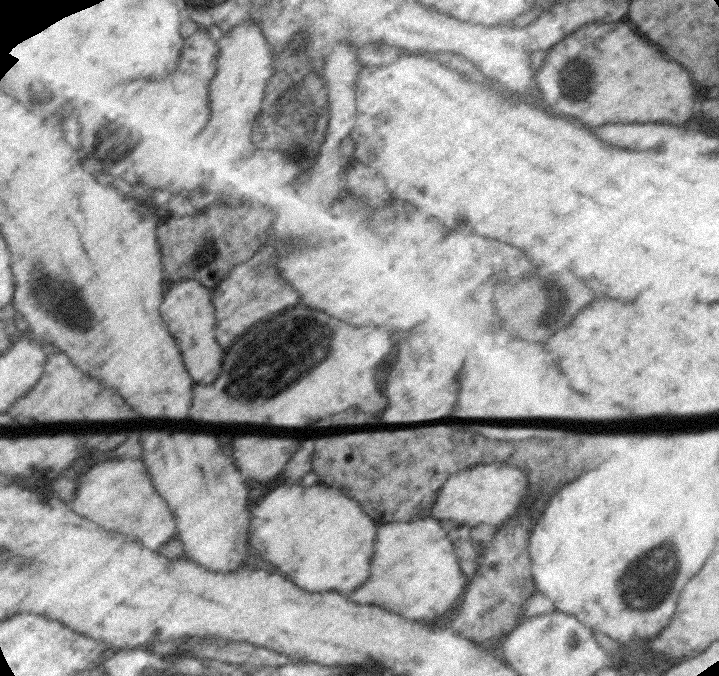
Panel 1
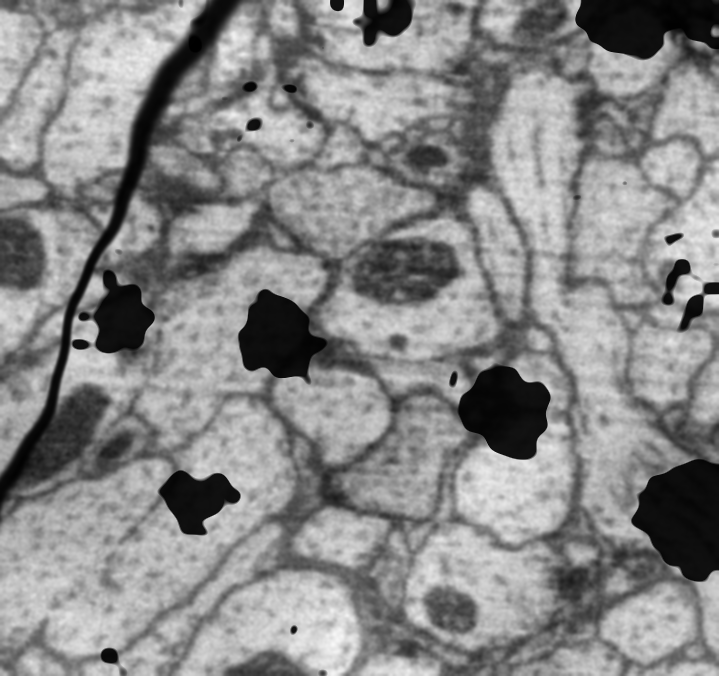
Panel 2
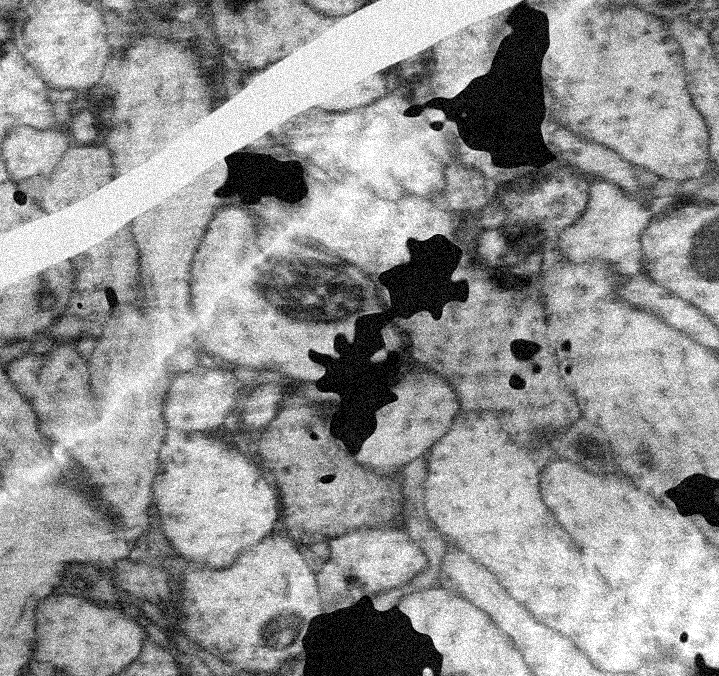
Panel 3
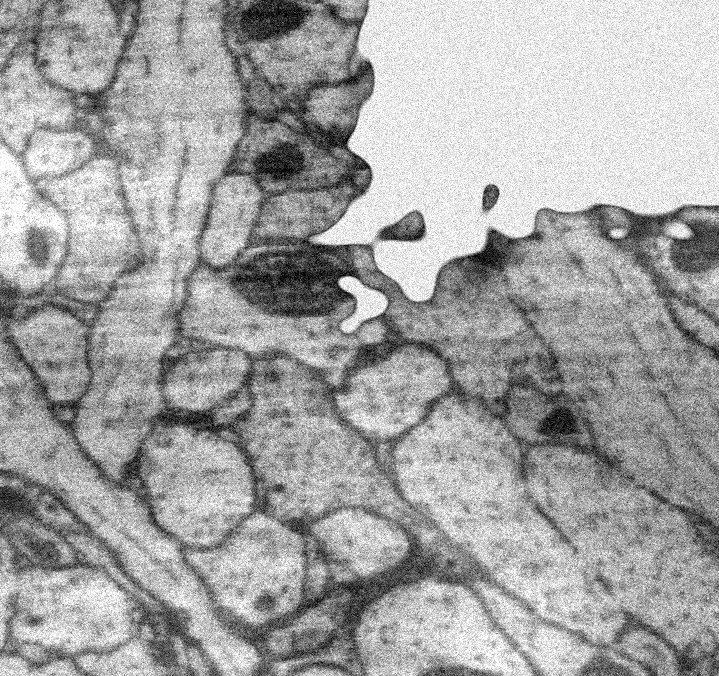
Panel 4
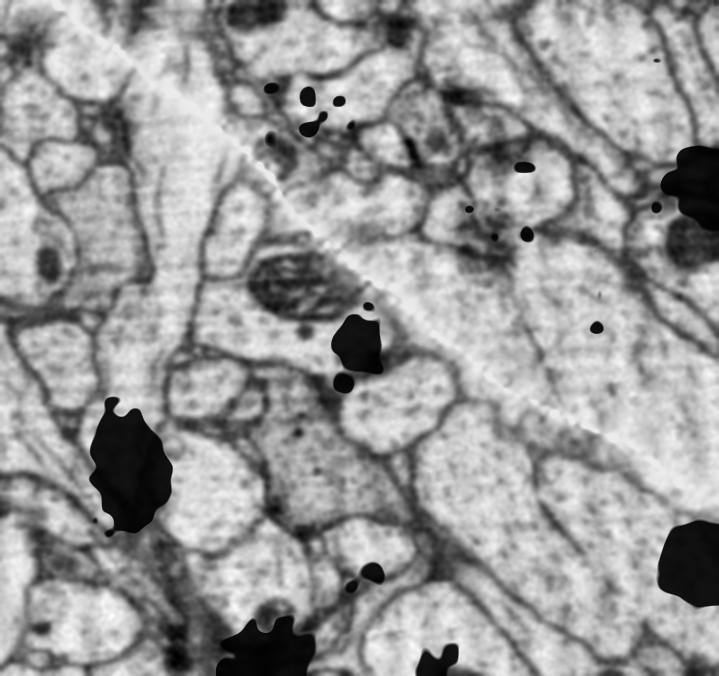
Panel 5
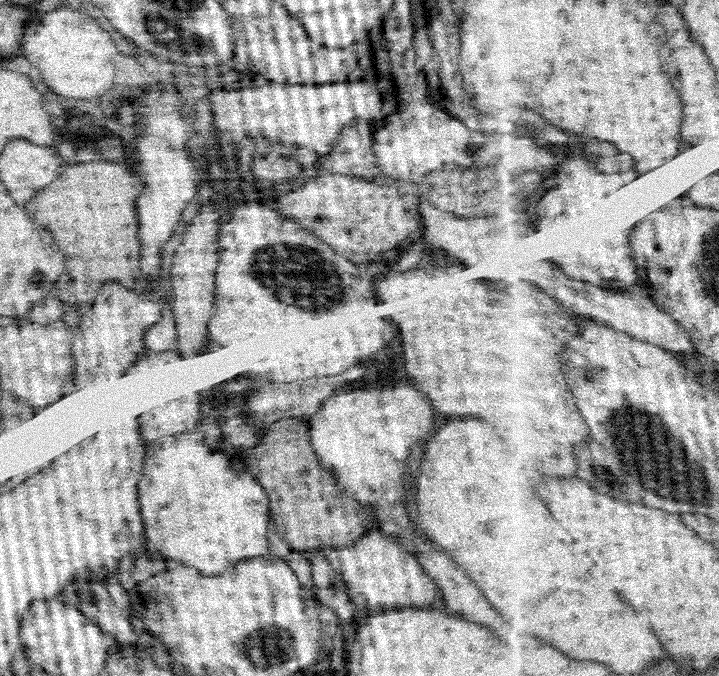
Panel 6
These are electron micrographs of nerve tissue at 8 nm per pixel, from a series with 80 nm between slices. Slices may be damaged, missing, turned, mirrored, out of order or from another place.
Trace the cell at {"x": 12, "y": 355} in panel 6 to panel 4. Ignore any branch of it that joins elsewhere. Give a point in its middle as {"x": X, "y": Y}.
{"x": 55, "y": 345}

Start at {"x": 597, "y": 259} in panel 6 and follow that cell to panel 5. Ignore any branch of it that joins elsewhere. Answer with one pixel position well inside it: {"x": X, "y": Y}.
{"x": 597, "y": 214}

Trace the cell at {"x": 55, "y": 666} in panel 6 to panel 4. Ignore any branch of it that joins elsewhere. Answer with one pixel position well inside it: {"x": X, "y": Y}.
{"x": 78, "y": 611}

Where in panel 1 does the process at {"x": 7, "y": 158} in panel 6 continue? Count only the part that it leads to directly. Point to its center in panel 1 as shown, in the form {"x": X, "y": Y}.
{"x": 8, "y": 377}

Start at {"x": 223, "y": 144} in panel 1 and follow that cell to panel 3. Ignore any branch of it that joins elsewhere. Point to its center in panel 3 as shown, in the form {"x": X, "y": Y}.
{"x": 340, "y": 143}

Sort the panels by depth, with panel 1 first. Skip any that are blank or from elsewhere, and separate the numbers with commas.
1, 4, 5, 3, 2, 6

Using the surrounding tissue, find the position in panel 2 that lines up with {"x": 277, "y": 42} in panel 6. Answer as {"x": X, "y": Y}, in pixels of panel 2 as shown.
{"x": 422, "y": 32}

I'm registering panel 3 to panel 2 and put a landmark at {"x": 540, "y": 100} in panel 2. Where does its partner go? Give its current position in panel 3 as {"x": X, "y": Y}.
{"x": 155, "y": 92}

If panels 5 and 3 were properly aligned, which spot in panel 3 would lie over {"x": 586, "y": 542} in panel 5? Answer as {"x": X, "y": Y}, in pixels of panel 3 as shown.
{"x": 589, "y": 544}

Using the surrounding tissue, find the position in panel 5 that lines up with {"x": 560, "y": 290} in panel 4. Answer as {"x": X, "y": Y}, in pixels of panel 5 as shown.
{"x": 551, "y": 284}

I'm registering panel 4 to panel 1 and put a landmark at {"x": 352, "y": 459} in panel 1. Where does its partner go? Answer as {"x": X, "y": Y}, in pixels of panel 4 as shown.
{"x": 272, "y": 438}

